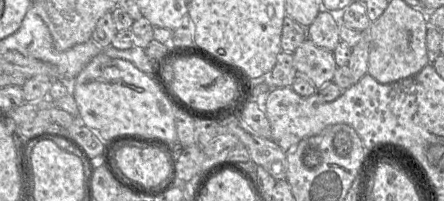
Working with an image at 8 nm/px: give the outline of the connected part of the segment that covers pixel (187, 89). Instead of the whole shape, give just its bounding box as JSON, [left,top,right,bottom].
[158,57,236,109]

